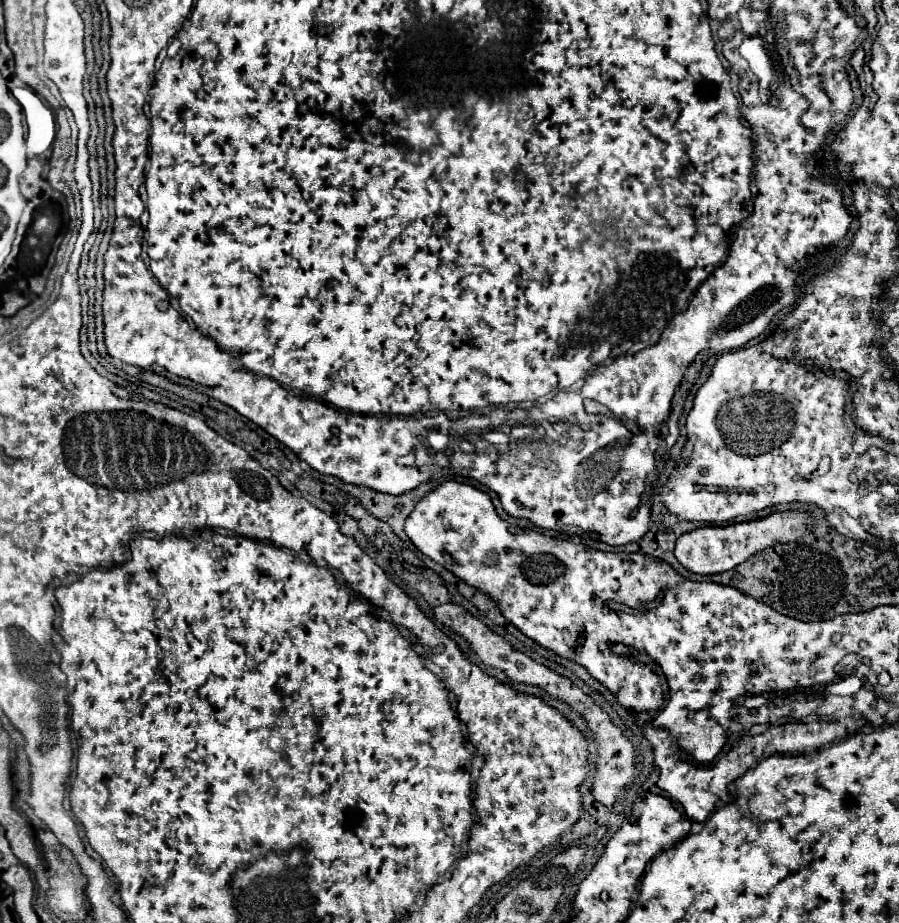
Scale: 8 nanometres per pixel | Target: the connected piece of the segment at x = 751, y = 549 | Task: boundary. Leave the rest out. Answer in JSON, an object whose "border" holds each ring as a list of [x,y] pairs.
{"border":[[[788,511],[788,513],[774,513],[766,519],[758,519],[750,523],[736,523],[726,527],[700,527],[678,538],[674,555],[682,563],[682,567],[686,567],[692,573],[716,575],[738,567],[740,563],[744,563],[748,557],[762,551],[764,547],[770,547],[774,543],[784,543],[784,541],[796,541],[804,537],[810,523],[812,523],[810,515]]]}

